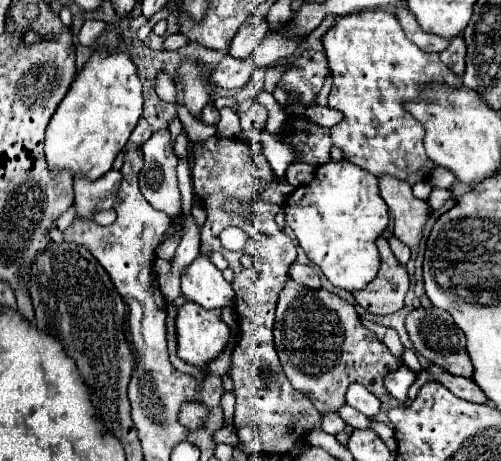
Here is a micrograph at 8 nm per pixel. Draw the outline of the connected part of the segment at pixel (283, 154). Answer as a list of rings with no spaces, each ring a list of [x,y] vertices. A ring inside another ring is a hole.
[[[268,131],[254,137],[256,147],[264,153],[268,163],[274,169],[274,175],[278,180],[286,179],[286,167],[292,163],[292,147],[276,137],[272,137]]]

